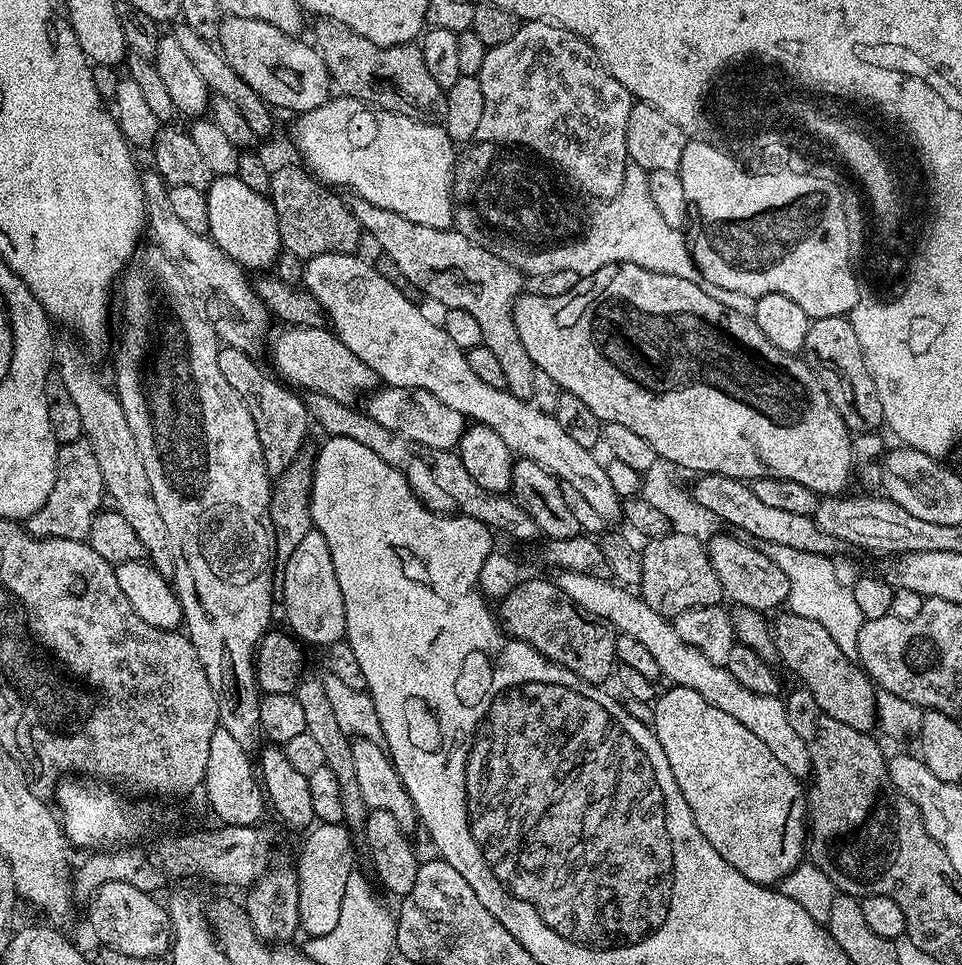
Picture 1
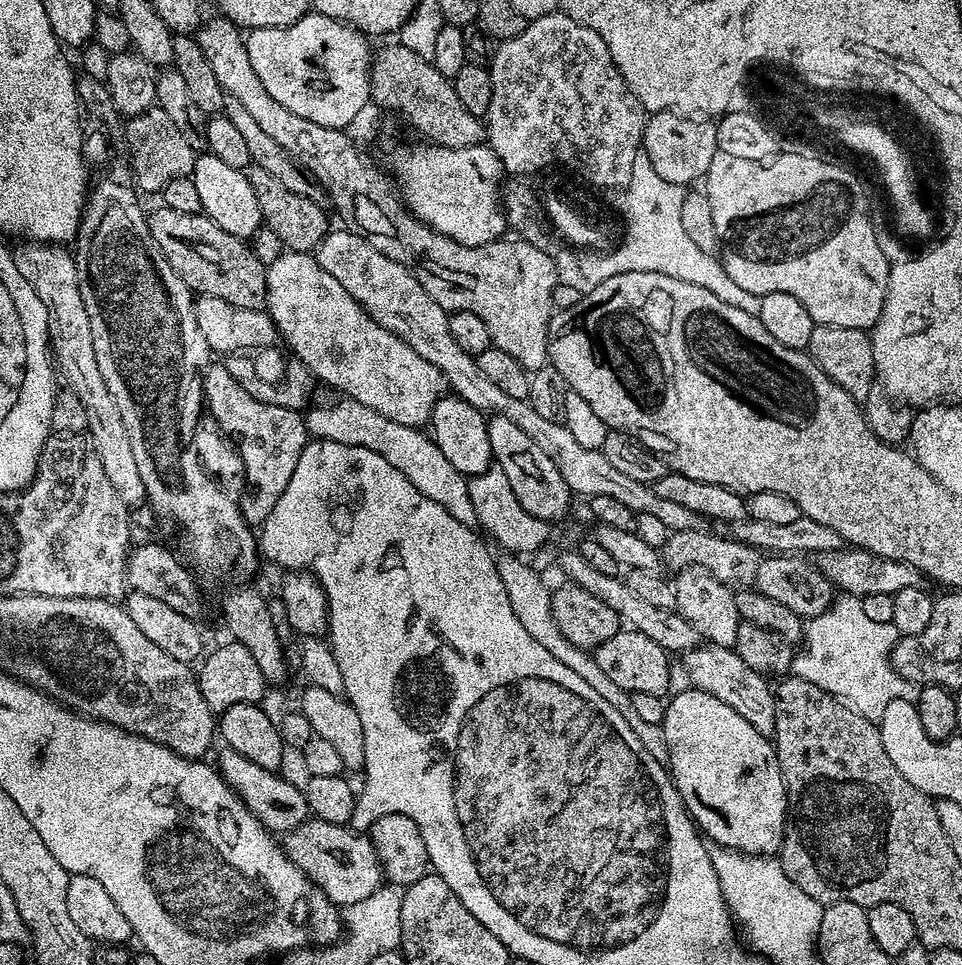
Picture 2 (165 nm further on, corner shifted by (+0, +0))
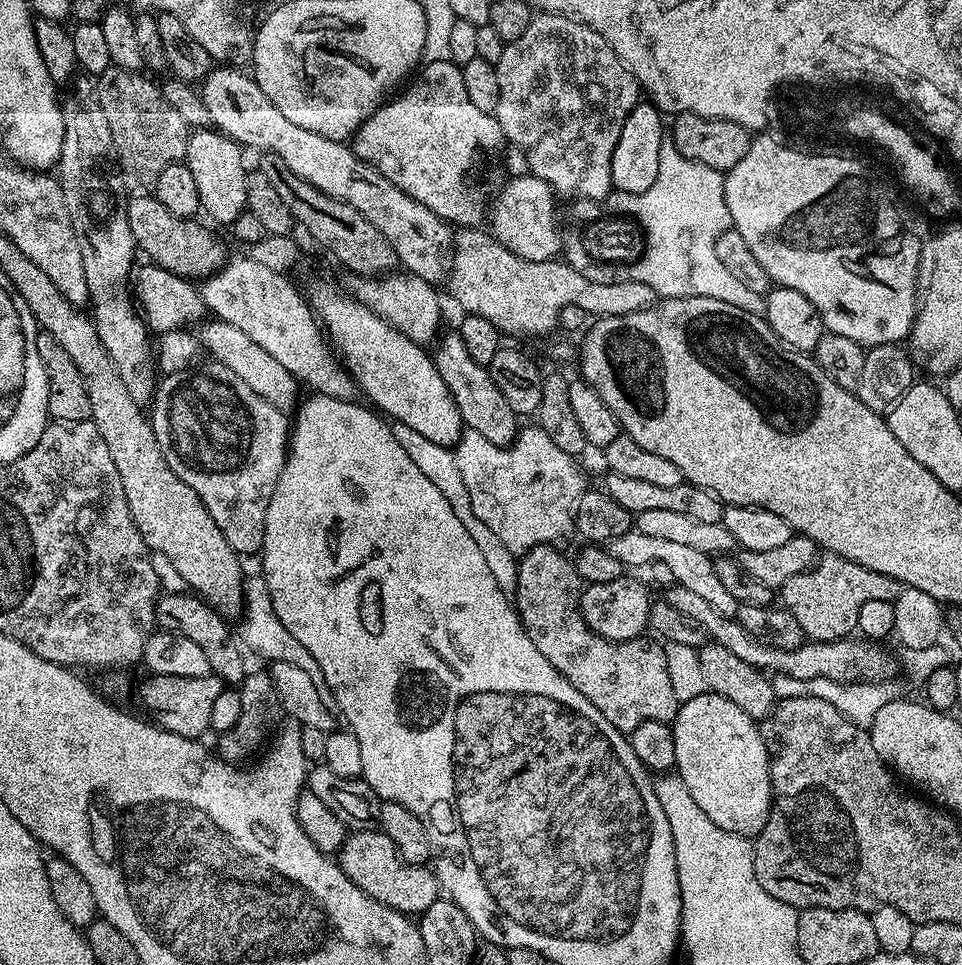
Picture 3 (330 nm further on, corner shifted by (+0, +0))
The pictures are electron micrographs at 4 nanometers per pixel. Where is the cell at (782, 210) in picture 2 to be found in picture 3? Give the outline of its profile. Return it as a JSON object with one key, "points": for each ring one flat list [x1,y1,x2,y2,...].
{"points":[[756,136,742,154,742,162,738,162,728,169,724,178,724,193,726,194,726,206,730,210,732,219,731,227,742,234,742,242,750,246,750,254,758,258,762,270,766,270,773,285,790,290,798,290,810,302,814,302,814,310,822,318,825,329,834,334,843,334,845,338,854,338,854,342,871,346,873,344,900,344,907,341,912,335,912,321,916,318,918,307,918,281,922,276,922,244,916,241,912,232,904,229,900,221,900,212,892,205,889,193,876,185,866,172,856,168,856,163,848,160,804,160,796,152,784,152,784,148,776,148,772,140]]}

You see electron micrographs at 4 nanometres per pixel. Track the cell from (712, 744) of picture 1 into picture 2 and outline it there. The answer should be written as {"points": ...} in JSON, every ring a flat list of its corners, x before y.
{"points":[[691,686,685,688,685,692,680,692,673,700,669,699,667,701,668,709,662,727,666,734,667,767,670,769,670,779,676,786,676,795,682,798,687,815,691,817,695,827,705,837,707,837,706,835,709,836,707,839,713,845,722,848,733,848,736,852,744,853,745,856,772,856,779,853,780,844,784,841,784,824,788,820,788,795,782,778,782,770,778,766,773,741,769,737,763,736,758,730,754,730,754,726,750,726,750,722,746,722,746,718,742,718,742,714,738,714,738,710,730,710,730,706,726,706,726,702,720,701,719,698,714,698,714,694,706,694,701,688]]}

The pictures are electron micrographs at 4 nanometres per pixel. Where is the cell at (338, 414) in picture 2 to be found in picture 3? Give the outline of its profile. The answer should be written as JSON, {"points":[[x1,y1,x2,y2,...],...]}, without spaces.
{"points":[[212,318,205,321,200,327,202,328,200,332,197,331,196,336,201,347,206,352,209,351,217,363,233,370,242,382,250,386,250,390,254,390,254,394,258,394,258,398,266,398,266,402,270,402,270,406,279,408,285,414,291,413,292,407,292,411,297,407,296,395,302,392,301,385,296,377,290,374,280,362,275,361,266,350,263,350,262,346,254,341,254,338,247,337,238,326,226,323,225,320]]}

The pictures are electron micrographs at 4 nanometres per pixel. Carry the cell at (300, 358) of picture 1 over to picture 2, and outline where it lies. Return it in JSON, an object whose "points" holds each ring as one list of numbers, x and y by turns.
{"points":[[203,296,196,300,196,317,198,318,198,330,202,330,202,336,206,338,209,349,213,353,223,354,252,354,255,348,264,348,260,356,255,357,256,372,266,382,278,382,284,376,286,359,285,349,272,348,278,344,276,324,267,311,256,309,240,309,238,306,227,304,222,298]]}

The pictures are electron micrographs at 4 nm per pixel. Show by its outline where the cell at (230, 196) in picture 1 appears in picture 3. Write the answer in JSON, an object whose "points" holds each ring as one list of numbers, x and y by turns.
{"points":[[201,127,188,138,183,163,187,164,190,174,194,174,203,215,224,226,232,225,248,207,246,186,249,169,244,168,243,154,241,145,211,127]]}

